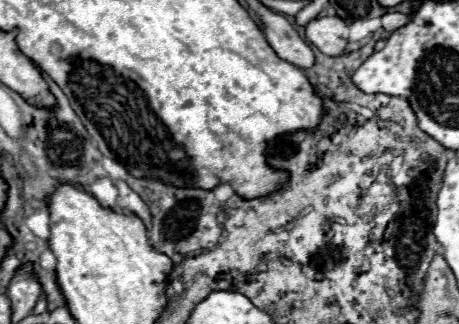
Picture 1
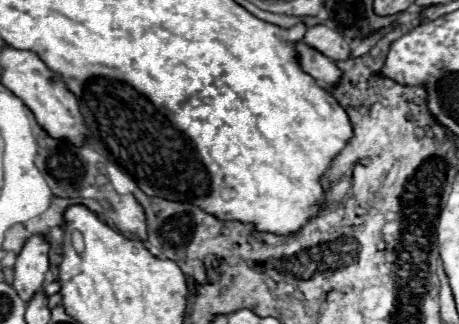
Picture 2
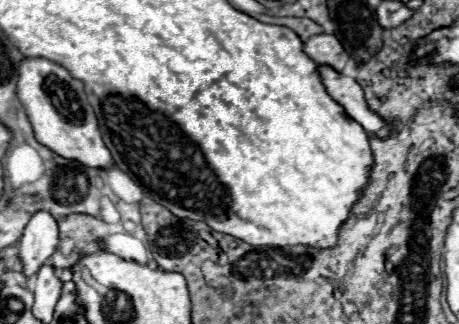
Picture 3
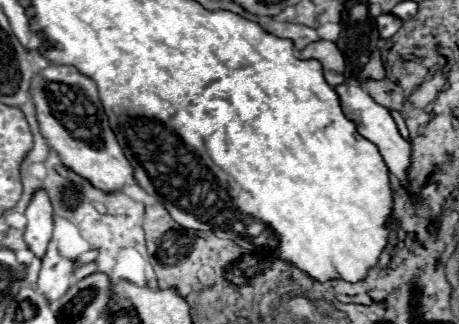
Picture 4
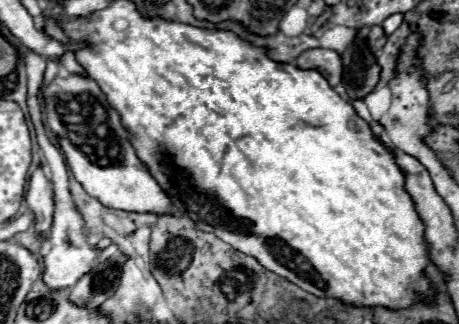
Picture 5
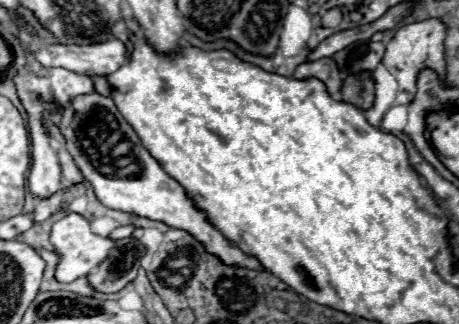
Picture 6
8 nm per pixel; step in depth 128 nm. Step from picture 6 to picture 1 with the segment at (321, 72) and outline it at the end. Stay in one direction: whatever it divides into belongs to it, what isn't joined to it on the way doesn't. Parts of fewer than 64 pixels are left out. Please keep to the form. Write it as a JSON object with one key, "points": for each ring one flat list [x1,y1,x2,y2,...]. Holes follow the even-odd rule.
{"points":[[320,16,308,22,306,38,324,54,340,56,348,44,348,24,338,16]]}

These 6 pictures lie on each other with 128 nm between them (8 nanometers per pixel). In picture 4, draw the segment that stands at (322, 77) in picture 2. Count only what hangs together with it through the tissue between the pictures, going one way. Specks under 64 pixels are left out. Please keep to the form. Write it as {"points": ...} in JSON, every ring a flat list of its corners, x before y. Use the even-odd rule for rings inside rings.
{"points":[[344,82,344,84,338,84,334,90,338,92,340,106,342,106,346,118,356,124,358,132,364,138,368,138,370,142,374,142,378,146,378,150,380,150,380,154,382,154,382,158,384,158,390,174,392,176,404,176,404,168,408,168,408,142,400,136,392,114,386,108,380,108,380,104,376,104,364,92,364,88,358,82]]}

